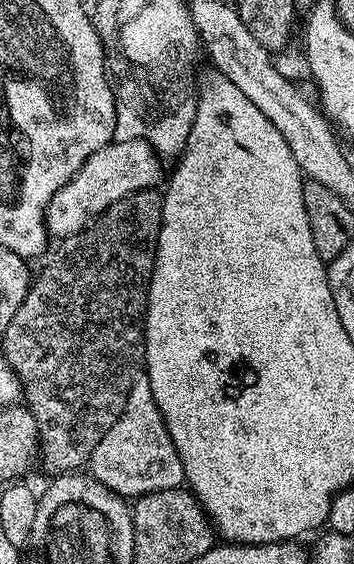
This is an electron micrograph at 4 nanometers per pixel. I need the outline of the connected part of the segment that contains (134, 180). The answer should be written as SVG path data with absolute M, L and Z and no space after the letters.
M113 140L106 147L94 151L94 155L90 155L80 170L56 192L54 199L50 199L46 214L49 234L56 239L73 237L124 197L159 186L159 160L156 150L146 141Z

